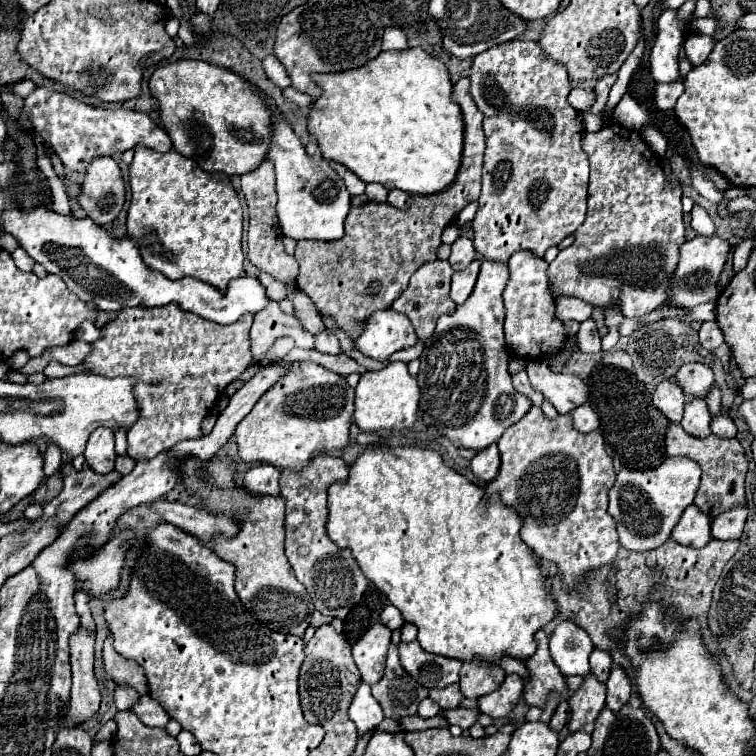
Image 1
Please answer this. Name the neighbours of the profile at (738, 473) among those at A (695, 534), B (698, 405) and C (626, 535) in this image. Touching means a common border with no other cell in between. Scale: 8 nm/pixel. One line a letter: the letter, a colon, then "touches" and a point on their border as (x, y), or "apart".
A: touches (701, 510)
B: touches (692, 434)
C: touches (700, 471)

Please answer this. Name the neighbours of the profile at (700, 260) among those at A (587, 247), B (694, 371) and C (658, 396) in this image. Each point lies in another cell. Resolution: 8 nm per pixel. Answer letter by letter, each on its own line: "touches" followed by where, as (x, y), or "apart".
A: touches (673, 271)
B: apart
C: apart

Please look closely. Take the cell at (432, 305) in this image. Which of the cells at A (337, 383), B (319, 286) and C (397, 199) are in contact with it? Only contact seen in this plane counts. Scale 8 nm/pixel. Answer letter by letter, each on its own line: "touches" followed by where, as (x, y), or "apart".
A: apart
B: touches (409, 280)
C: apart

